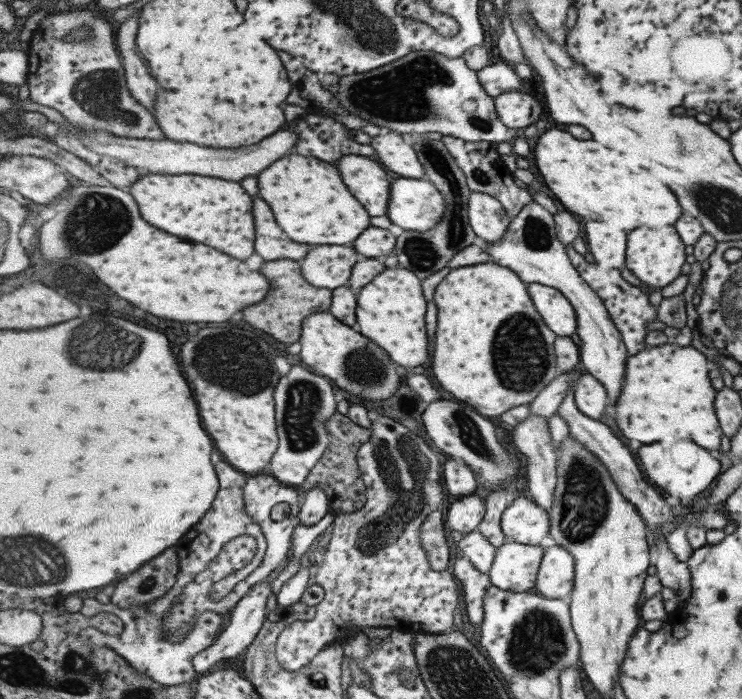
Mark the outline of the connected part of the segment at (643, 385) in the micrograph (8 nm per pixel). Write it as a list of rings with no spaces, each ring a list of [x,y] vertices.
[[[675,343],[647,347],[640,353],[630,354],[625,394],[621,394],[615,412],[621,432],[625,432],[623,436],[645,444],[679,442],[689,438],[703,448],[719,448],[721,430],[713,414],[715,390],[709,384],[709,361],[692,345],[678,346]]]

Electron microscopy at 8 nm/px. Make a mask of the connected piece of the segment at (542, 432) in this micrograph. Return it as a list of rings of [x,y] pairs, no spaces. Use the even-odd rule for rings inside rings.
[[[530,414],[523,422],[519,423],[513,431],[513,440],[519,452],[526,456],[526,468],[532,500],[545,511],[551,514],[555,504],[555,486],[557,486],[557,452],[551,441],[551,432],[547,418],[538,414]]]

